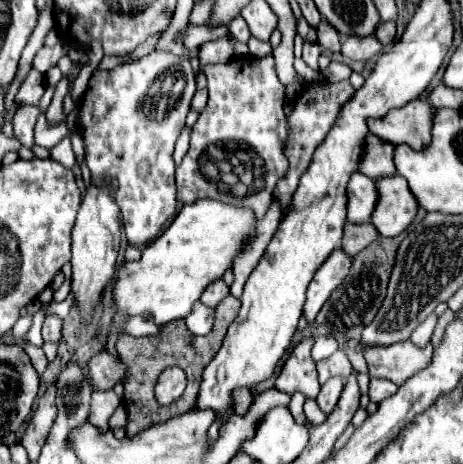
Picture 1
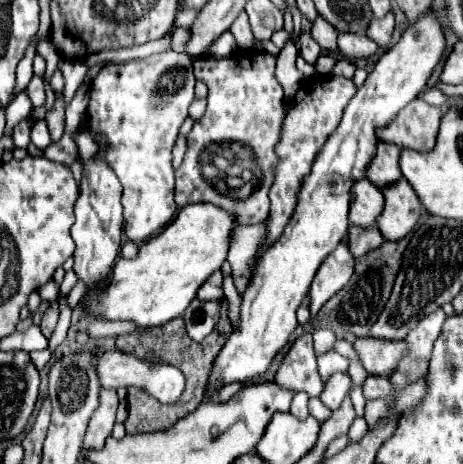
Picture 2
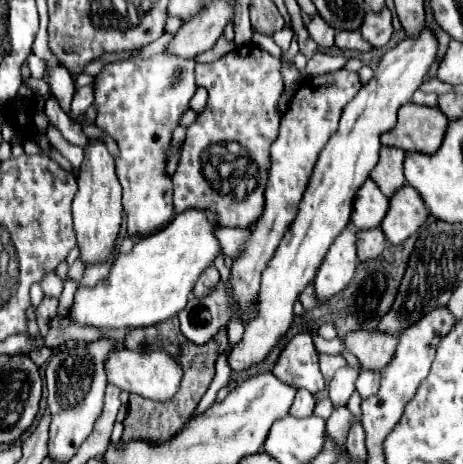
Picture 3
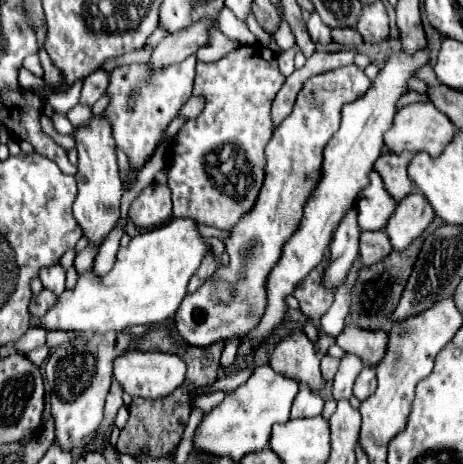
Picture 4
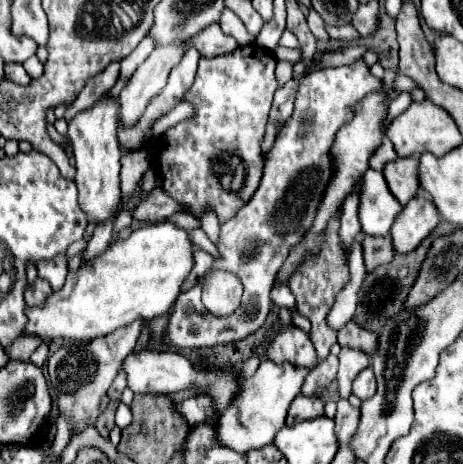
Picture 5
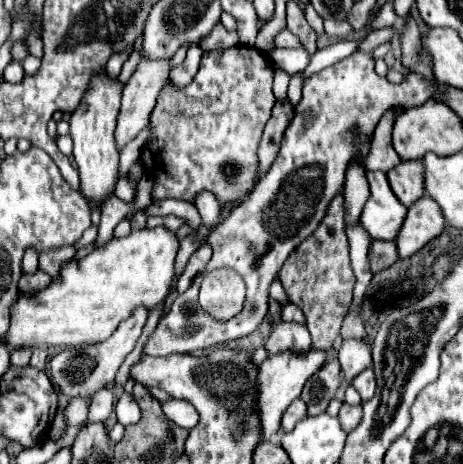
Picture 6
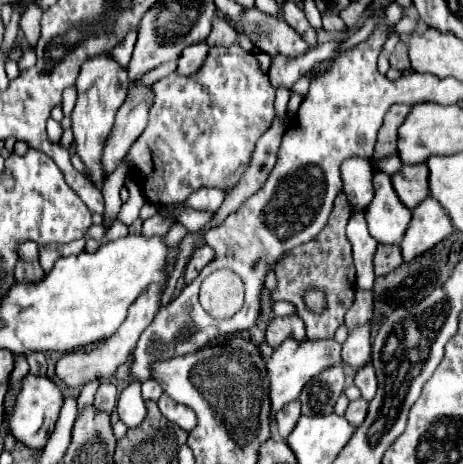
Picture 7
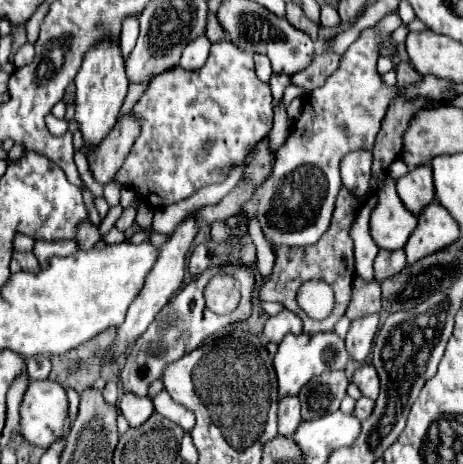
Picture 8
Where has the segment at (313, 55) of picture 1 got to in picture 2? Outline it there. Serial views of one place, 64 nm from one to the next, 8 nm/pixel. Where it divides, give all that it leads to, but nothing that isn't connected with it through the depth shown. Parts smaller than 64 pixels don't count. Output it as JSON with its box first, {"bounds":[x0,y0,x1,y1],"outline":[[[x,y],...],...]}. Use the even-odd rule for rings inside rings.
{"bounds":[300,30,320,64],"outline":[[[302,30],[300,32],[300,56],[308,62],[308,64],[314,64],[316,58],[320,56],[320,46],[316,44],[316,40],[310,36],[310,32]]]}

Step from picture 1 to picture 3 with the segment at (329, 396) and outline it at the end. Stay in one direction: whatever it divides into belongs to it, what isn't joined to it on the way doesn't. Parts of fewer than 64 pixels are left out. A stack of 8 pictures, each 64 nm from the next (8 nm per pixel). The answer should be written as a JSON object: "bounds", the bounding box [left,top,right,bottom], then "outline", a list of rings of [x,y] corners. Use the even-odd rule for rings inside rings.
{"bounds":[328,364,360,406],"outline":[[[346,364],[334,374],[334,378],[328,386],[328,396],[334,402],[334,406],[340,406],[340,404],[348,402],[350,394],[354,392],[354,382],[358,378],[358,372],[360,372],[358,368],[352,368],[352,366]]]}

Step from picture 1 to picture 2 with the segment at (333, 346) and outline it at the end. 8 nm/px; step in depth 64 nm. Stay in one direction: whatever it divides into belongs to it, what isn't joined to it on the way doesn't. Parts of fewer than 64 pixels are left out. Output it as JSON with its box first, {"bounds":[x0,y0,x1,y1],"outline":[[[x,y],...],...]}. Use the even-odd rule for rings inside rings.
{"bounds":[314,330,336,354],"outline":[[[316,330],[314,332],[314,348],[316,348],[316,352],[322,354],[322,352],[330,350],[334,340],[336,340],[336,336],[334,336],[332,330]]]}

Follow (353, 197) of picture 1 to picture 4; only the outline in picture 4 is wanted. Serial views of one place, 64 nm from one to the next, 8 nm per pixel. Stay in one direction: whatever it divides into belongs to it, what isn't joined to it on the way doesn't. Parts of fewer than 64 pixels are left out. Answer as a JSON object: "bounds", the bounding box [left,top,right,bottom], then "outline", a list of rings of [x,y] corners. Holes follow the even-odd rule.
{"bounds":[356,170,396,230],"outline":[[[372,170],[368,176],[368,186],[360,190],[356,200],[358,224],[362,230],[384,230],[388,218],[396,210],[396,200],[384,190],[382,178]]]}

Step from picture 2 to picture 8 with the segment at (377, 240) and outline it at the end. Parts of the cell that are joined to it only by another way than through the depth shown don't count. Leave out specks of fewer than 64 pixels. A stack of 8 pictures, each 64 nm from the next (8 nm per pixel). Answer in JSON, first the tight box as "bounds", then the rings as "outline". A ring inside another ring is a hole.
{"bounds":[374,250,406,282],"outline":[[[380,250],[378,256],[376,256],[376,264],[374,264],[376,280],[382,282],[386,278],[392,278],[404,266],[406,266],[406,254],[404,254],[404,250],[396,250],[396,252],[384,252],[384,250]]]}

